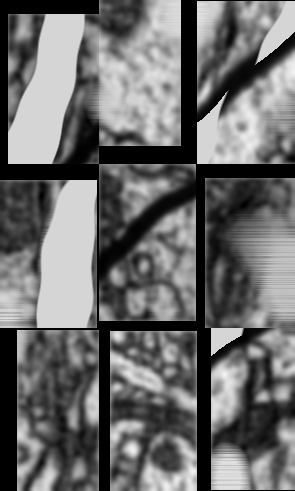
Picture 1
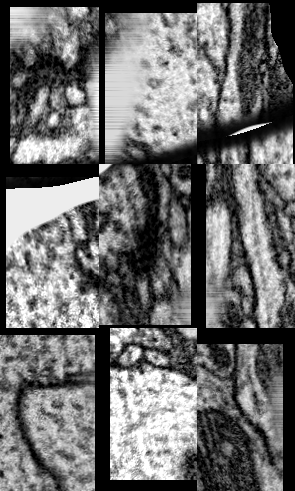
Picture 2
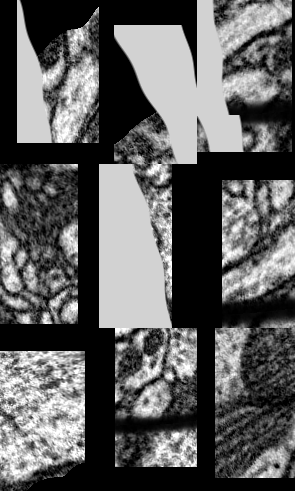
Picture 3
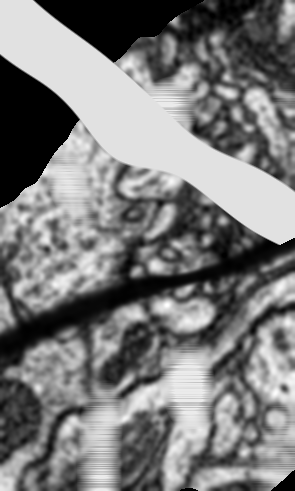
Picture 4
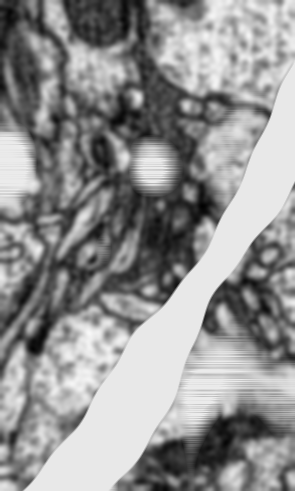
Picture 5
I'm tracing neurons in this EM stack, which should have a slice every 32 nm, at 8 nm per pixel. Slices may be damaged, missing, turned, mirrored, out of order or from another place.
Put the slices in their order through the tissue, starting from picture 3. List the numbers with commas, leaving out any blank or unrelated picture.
3, 2, 4, 1, 5

